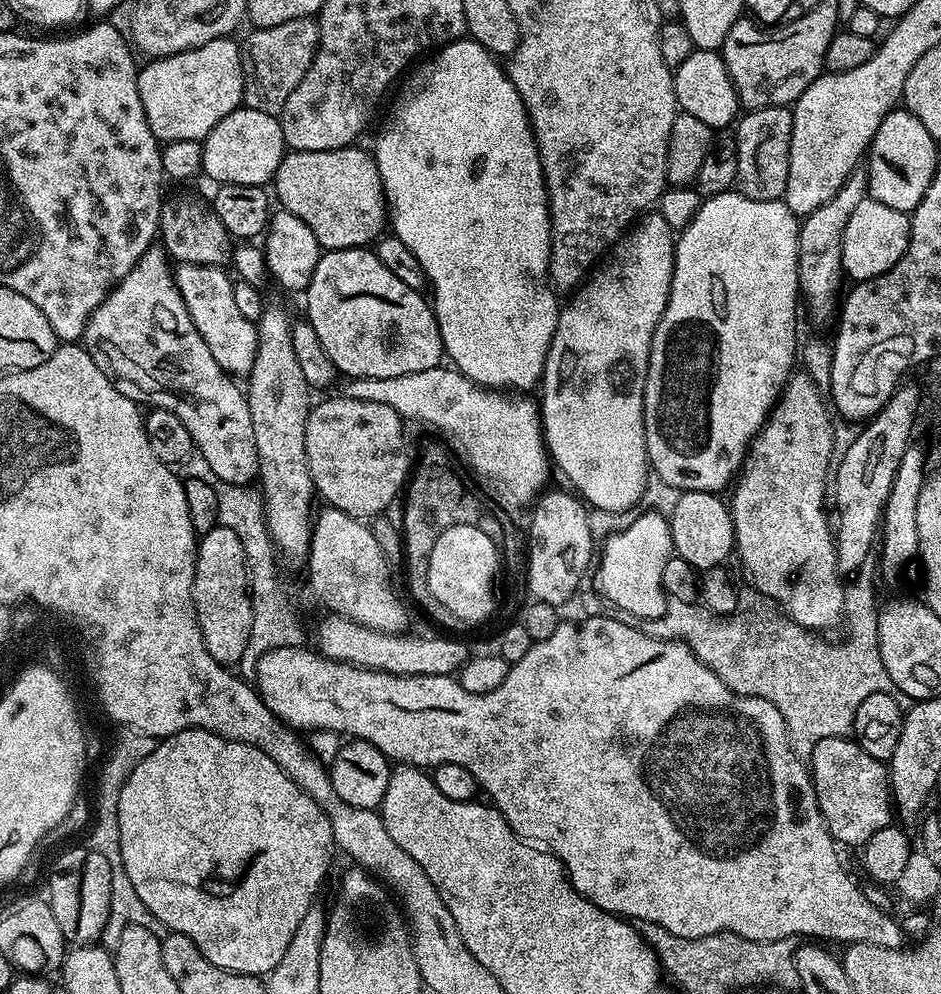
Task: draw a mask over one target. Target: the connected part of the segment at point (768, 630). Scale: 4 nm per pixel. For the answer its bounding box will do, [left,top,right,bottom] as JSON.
[642,586,889,757]

